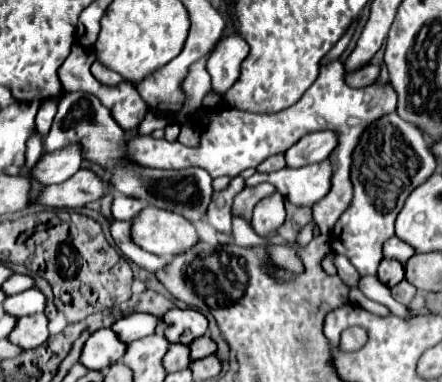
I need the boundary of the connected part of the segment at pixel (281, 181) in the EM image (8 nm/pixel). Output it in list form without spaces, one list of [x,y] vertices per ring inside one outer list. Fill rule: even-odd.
[[[327,159],[327,161],[313,163],[307,167],[299,167],[299,169],[285,167],[281,171],[269,173],[269,175],[255,173],[245,183],[249,187],[255,187],[263,181],[273,183],[277,187],[277,191],[285,199],[289,199],[293,205],[311,207],[319,199],[323,199],[331,189],[331,161]]]

